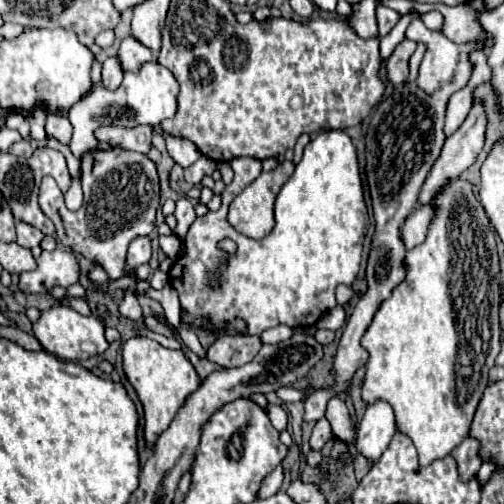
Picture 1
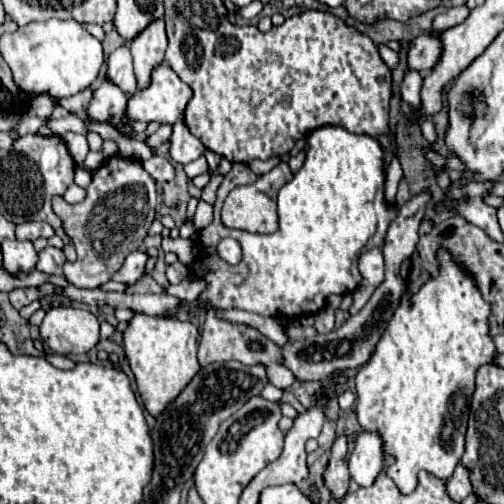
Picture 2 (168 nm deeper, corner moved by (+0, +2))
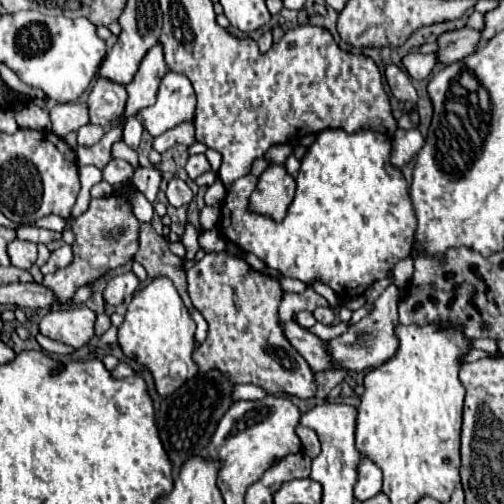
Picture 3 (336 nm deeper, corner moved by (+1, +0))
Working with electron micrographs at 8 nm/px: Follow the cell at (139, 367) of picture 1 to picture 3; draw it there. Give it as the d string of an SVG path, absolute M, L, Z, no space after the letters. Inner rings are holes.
M160 276L150 280L146 288L140 290L128 304L124 322L118 328L118 344L126 358L134 358L136 362L140 362L150 370L156 392L160 396L170 396L174 390L178 390L184 384L184 380L192 378L198 372L198 366L192 360L192 352L196 348L194 332L196 332L196 324L192 322L188 308L182 304L174 284L168 278ZM174 360L182 360L188 366L186 378L176 380L170 376L170 362Z

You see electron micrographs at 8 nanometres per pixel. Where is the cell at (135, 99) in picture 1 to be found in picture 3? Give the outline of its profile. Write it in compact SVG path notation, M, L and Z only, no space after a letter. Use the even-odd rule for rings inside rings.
M168 72L160 82L156 104L142 108L138 114L144 120L144 128L152 136L160 136L182 122L190 122L194 108L196 96L190 80L184 74Z

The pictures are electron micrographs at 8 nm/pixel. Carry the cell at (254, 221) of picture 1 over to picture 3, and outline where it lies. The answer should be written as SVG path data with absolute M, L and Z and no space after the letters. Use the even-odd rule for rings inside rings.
M284 164L268 166L258 178L256 190L248 198L248 208L254 214L266 216L274 222L282 222L286 216L286 208L294 196L296 182L286 172Z

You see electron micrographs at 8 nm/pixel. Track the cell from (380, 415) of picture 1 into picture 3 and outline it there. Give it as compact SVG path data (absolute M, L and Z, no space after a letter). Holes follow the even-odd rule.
M362 456L358 464L358 482L354 486L354 496L358 500L368 500L382 490L382 472L380 468L366 456Z

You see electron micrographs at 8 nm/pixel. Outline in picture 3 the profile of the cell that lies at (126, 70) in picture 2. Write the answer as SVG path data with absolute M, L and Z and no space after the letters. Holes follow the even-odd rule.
M98 78L88 98L90 122L100 124L102 128L110 128L110 122L124 112L126 100L128 94L122 84L106 78Z

